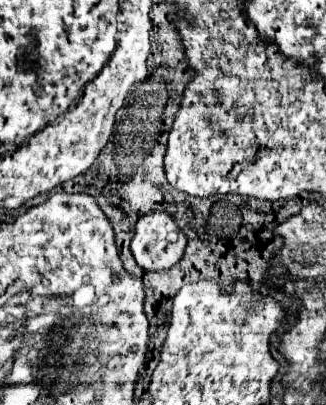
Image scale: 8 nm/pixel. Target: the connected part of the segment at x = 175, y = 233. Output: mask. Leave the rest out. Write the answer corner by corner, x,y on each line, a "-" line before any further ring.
153,211
145,215
145,219
139,219
131,241
131,253
145,271
165,271
183,257
185,245
187,239
179,231
175,219

